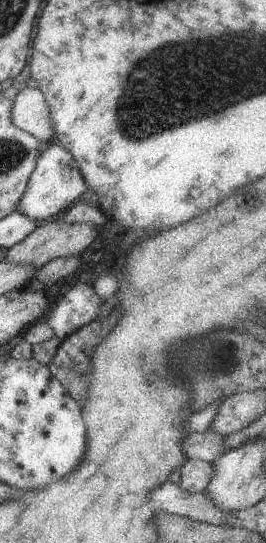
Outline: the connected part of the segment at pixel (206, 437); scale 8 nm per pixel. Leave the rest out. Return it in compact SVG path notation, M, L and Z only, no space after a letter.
M211 430L195 432L185 438L183 446L189 458L213 463L225 453L225 436Z

